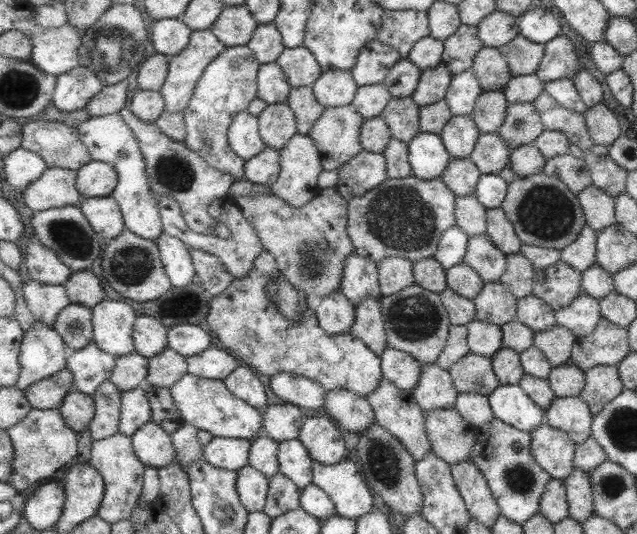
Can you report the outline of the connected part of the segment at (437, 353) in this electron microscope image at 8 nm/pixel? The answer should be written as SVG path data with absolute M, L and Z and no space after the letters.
M415 283L396 295L382 296L380 300L385 315L389 347L409 352L422 365L437 363L449 342L452 325L441 294L428 291Z

